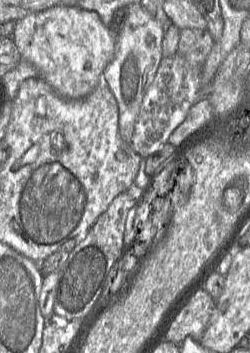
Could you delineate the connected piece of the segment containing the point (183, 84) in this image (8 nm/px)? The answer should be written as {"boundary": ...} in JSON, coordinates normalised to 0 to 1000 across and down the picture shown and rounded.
{"boundary":[[[716,153],[652,161],[616,227],[588,252],[540,346],[520,416],[580,450],[632,431],[696,365],[744,334],[760,306],[800,280],[832,278],[836,244],[804,244],[800,193],[772,193]]]}

